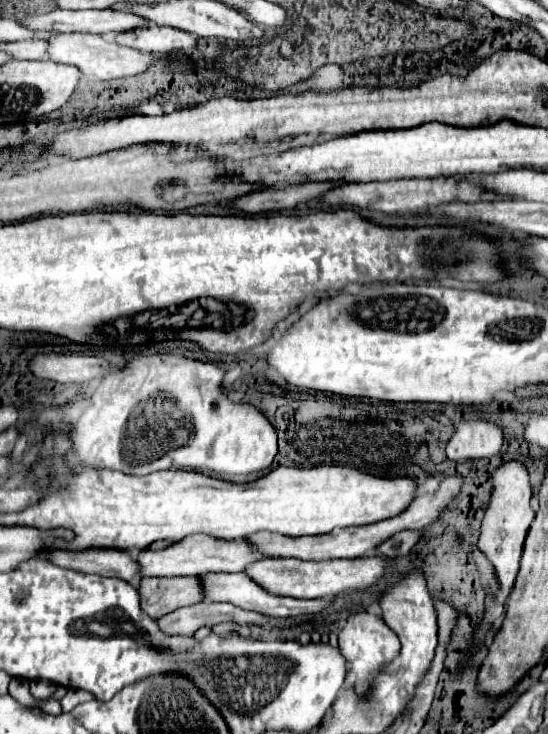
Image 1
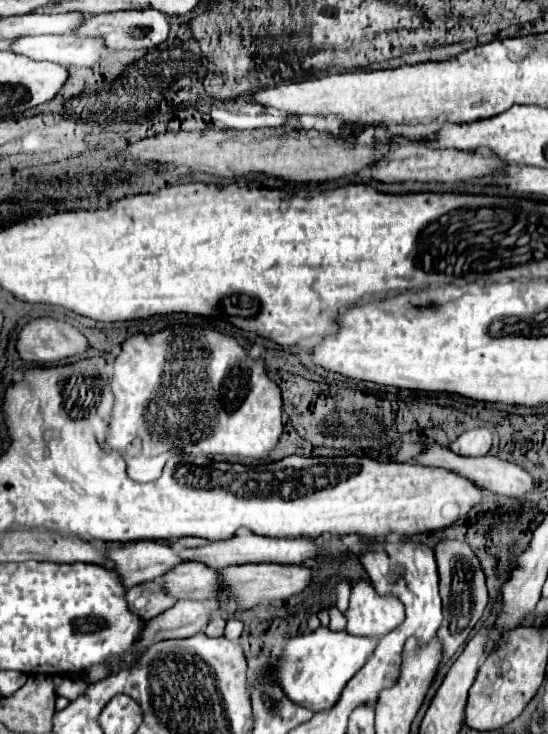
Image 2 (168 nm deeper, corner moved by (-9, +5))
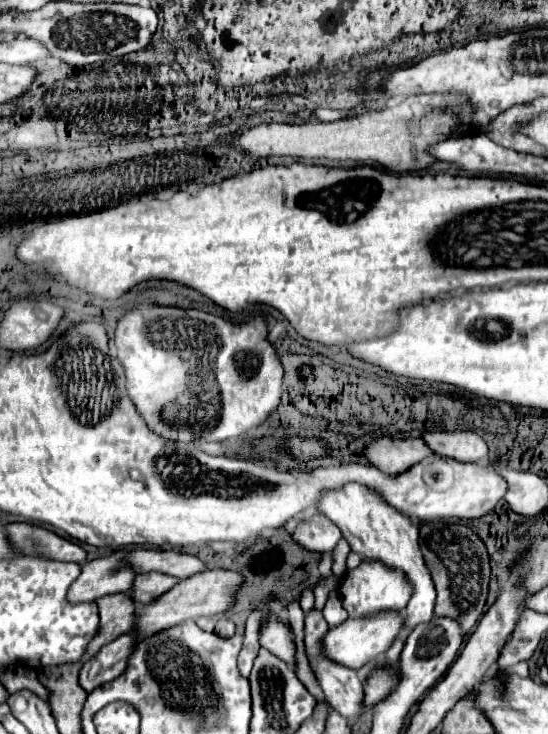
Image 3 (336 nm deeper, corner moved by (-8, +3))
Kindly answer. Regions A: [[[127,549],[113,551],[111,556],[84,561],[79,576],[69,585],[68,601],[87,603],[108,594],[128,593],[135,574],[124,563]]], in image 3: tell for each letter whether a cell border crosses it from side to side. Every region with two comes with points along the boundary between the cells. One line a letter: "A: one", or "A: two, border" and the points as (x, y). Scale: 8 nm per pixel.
A: one

